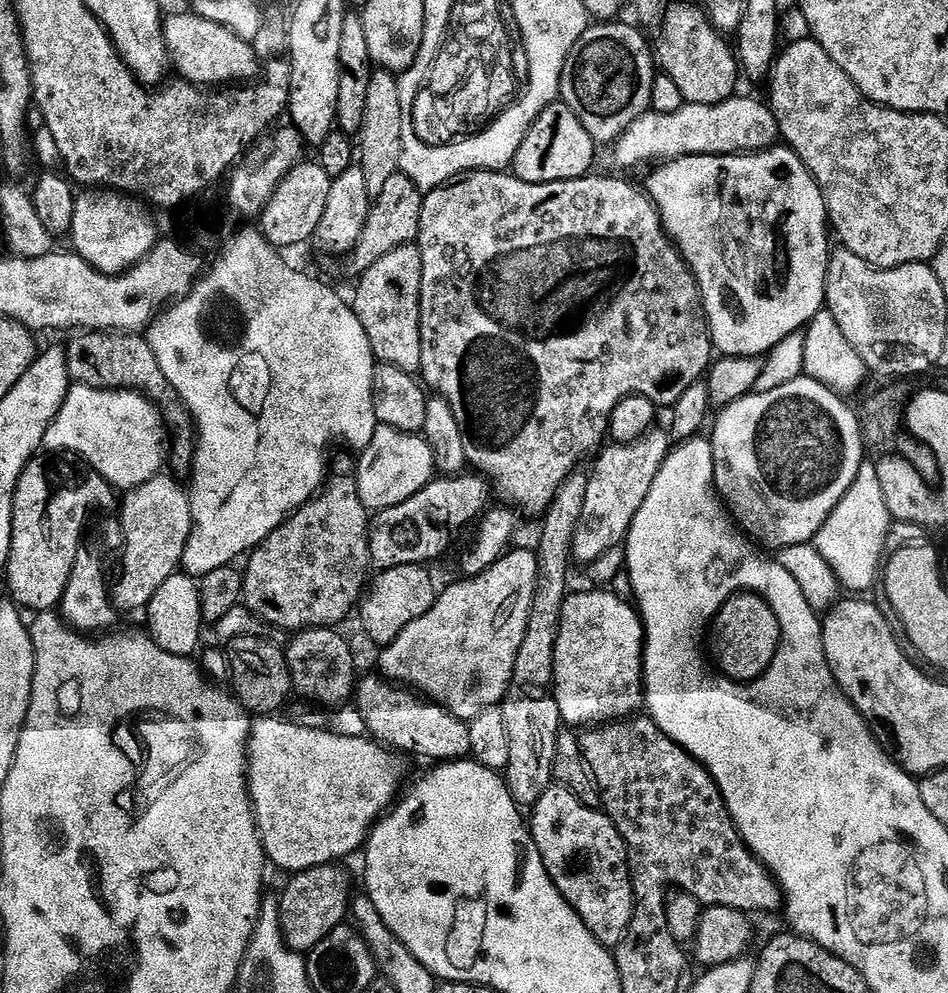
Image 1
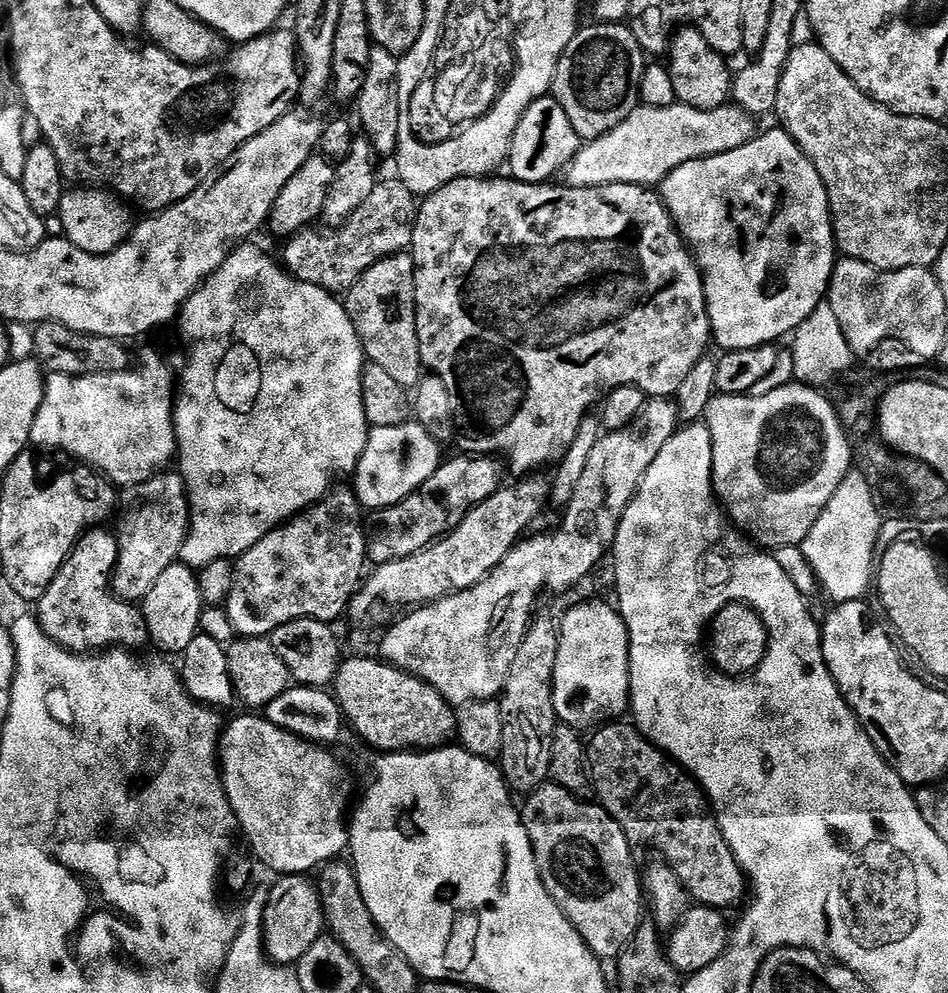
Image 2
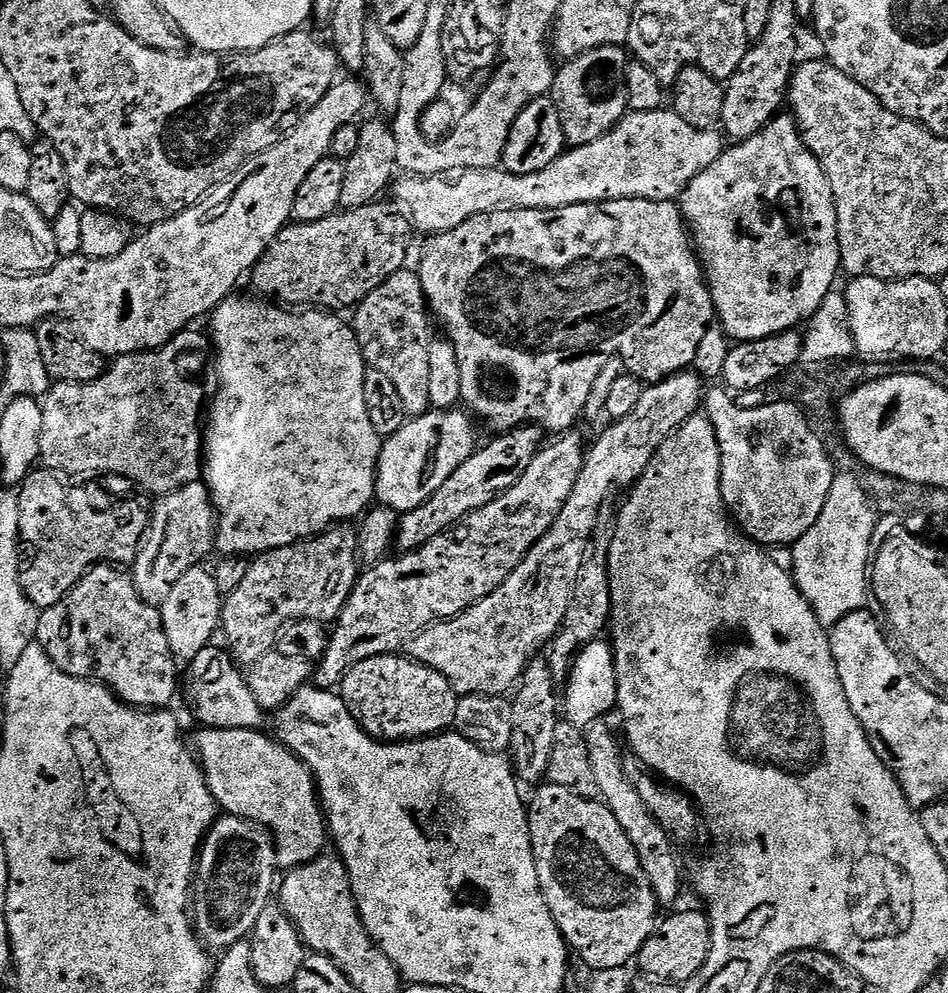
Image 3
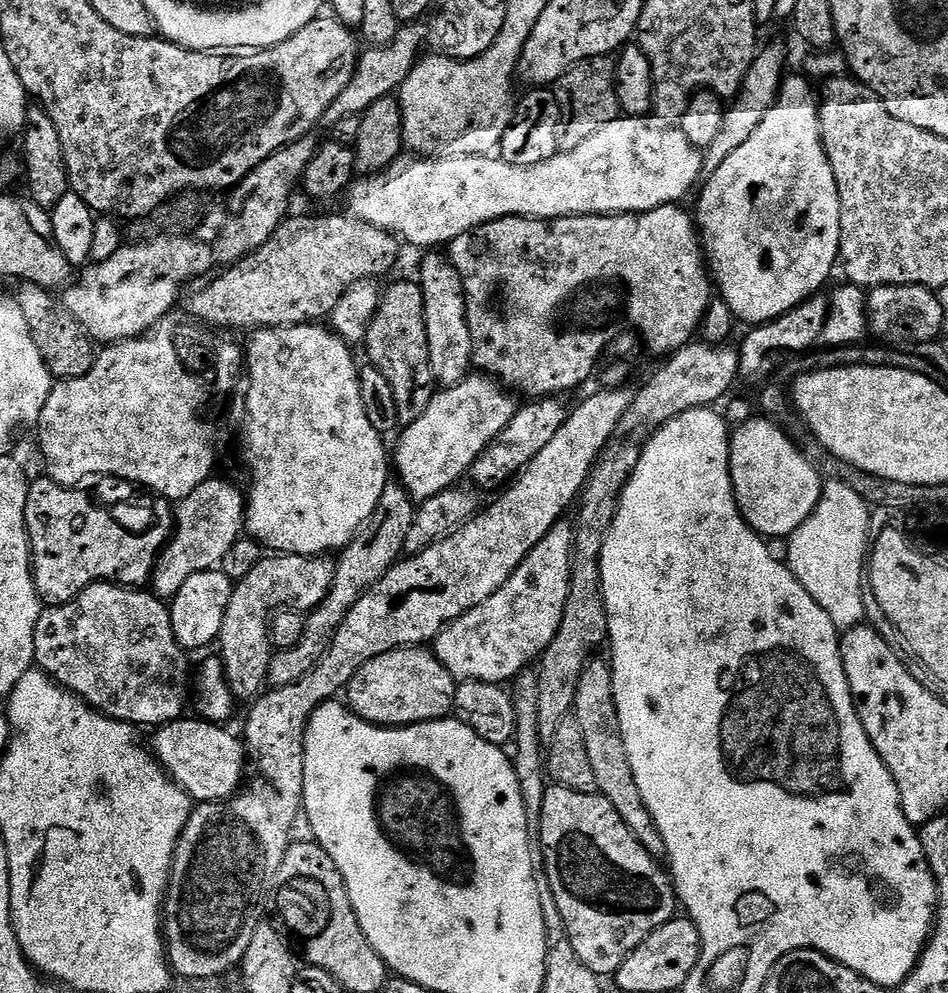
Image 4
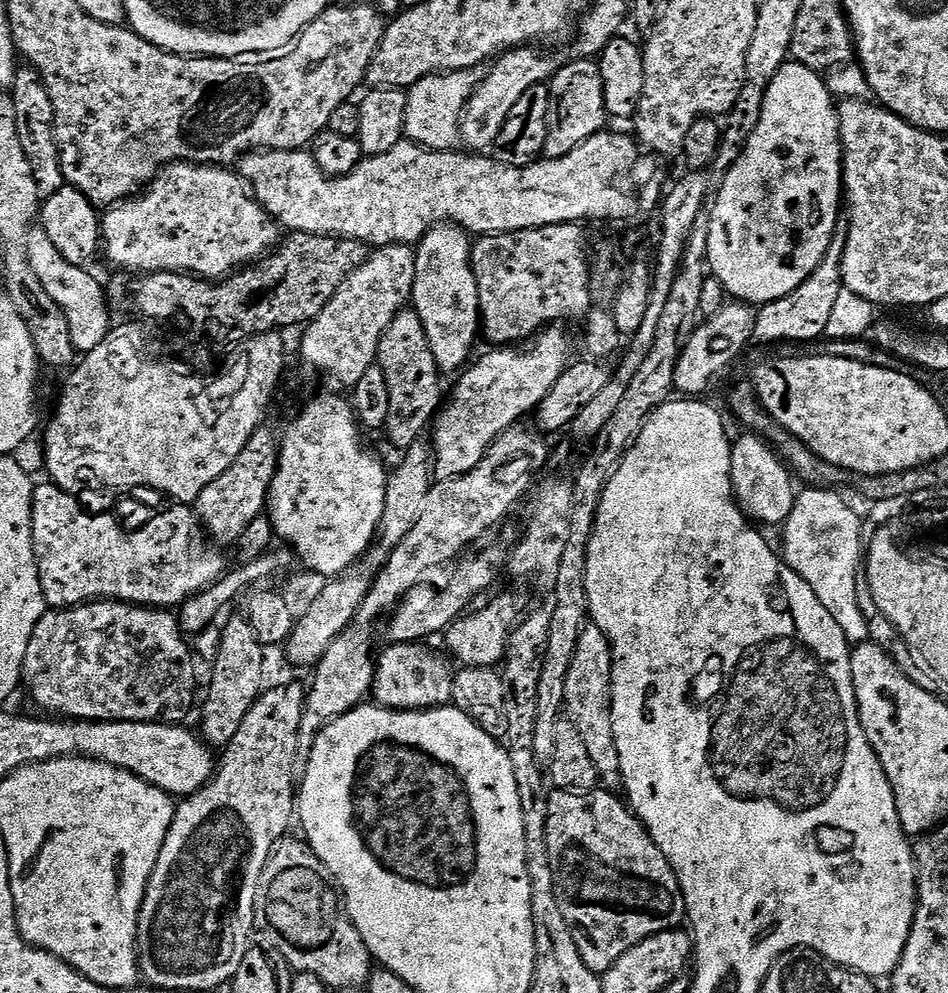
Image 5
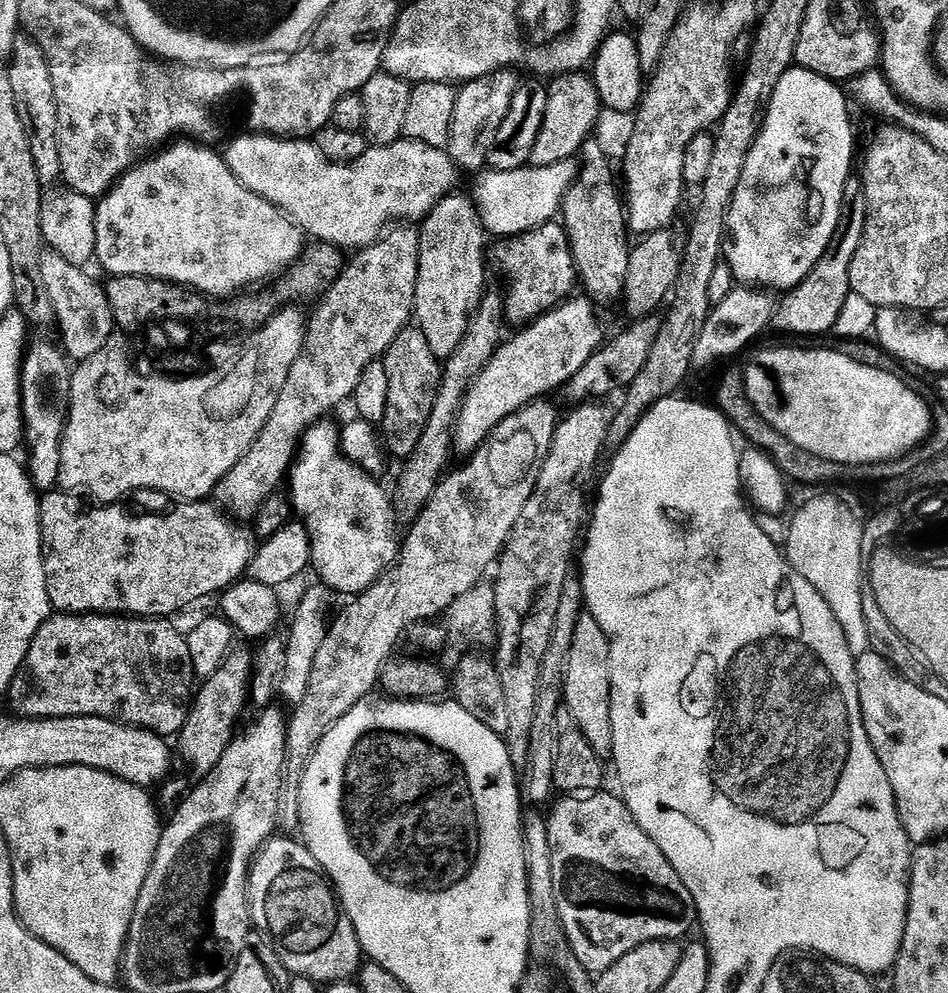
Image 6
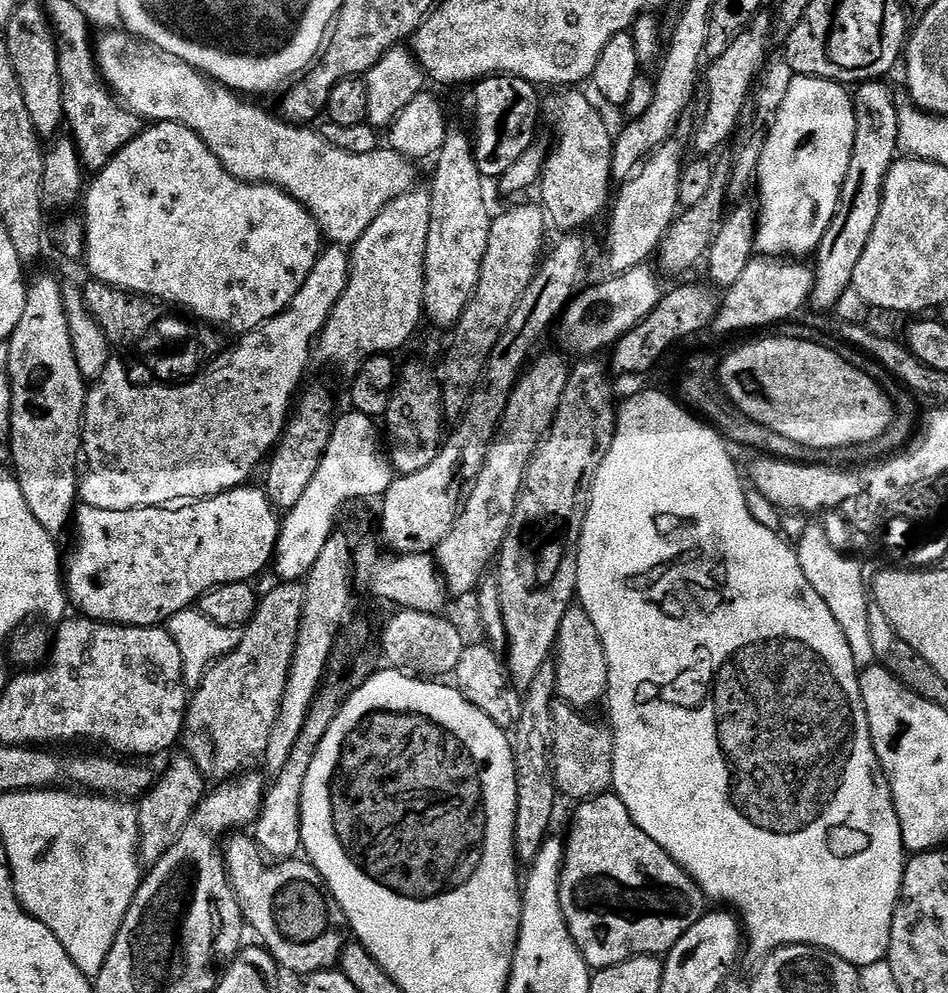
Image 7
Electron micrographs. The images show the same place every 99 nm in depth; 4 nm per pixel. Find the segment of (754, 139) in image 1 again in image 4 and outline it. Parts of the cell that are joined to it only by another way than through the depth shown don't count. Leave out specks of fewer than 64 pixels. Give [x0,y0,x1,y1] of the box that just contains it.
[347,118,703,250]

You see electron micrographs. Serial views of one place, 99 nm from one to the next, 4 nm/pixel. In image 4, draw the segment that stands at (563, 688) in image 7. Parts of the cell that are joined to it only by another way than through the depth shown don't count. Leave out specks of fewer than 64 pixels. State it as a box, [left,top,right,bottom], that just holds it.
[574,658,665,857]

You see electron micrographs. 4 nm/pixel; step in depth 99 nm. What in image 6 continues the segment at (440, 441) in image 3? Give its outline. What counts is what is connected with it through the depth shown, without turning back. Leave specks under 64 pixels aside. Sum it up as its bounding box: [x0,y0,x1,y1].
[455,295,605,454]

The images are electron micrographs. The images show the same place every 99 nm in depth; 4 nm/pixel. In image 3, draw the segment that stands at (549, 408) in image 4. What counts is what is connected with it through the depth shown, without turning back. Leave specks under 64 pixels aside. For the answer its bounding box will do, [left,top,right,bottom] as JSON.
[394,424,542,554]

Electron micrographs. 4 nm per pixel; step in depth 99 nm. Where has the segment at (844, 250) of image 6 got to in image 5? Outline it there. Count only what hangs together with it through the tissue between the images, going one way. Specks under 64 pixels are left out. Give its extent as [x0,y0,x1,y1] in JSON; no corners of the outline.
[752,242,844,345]

